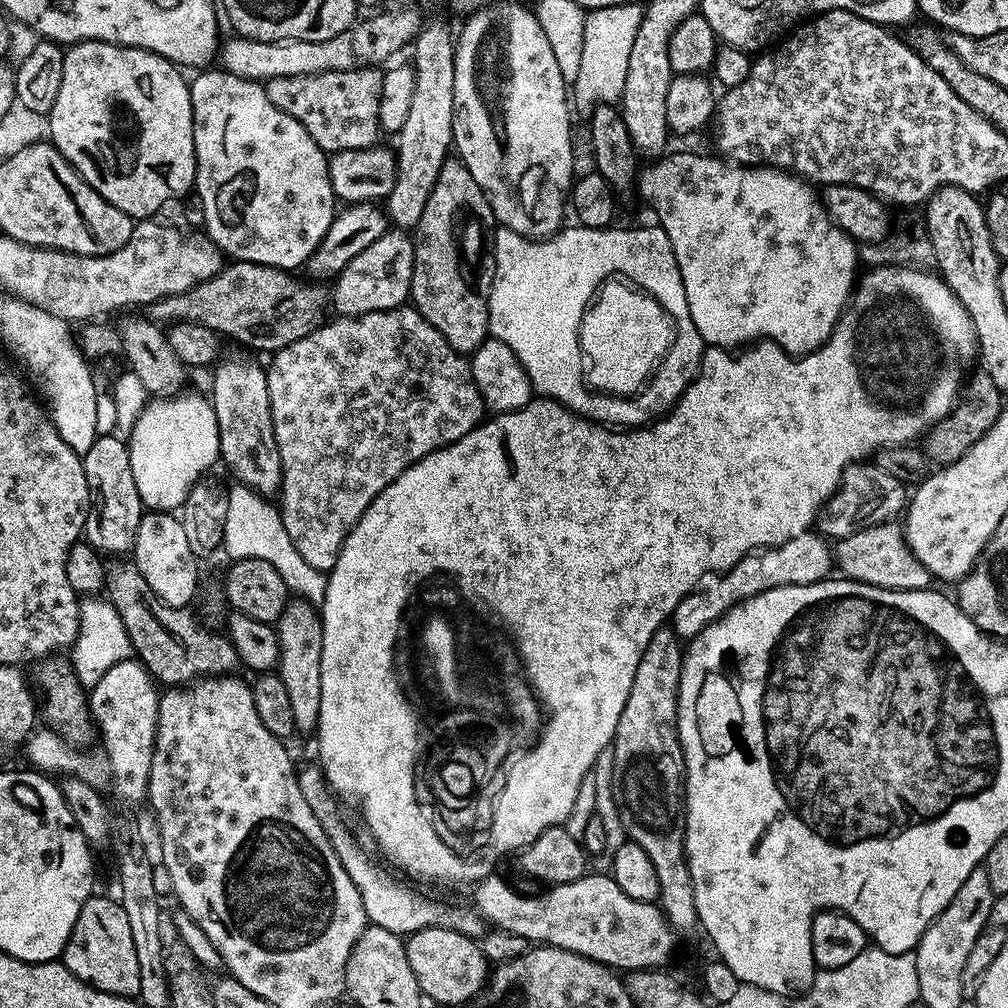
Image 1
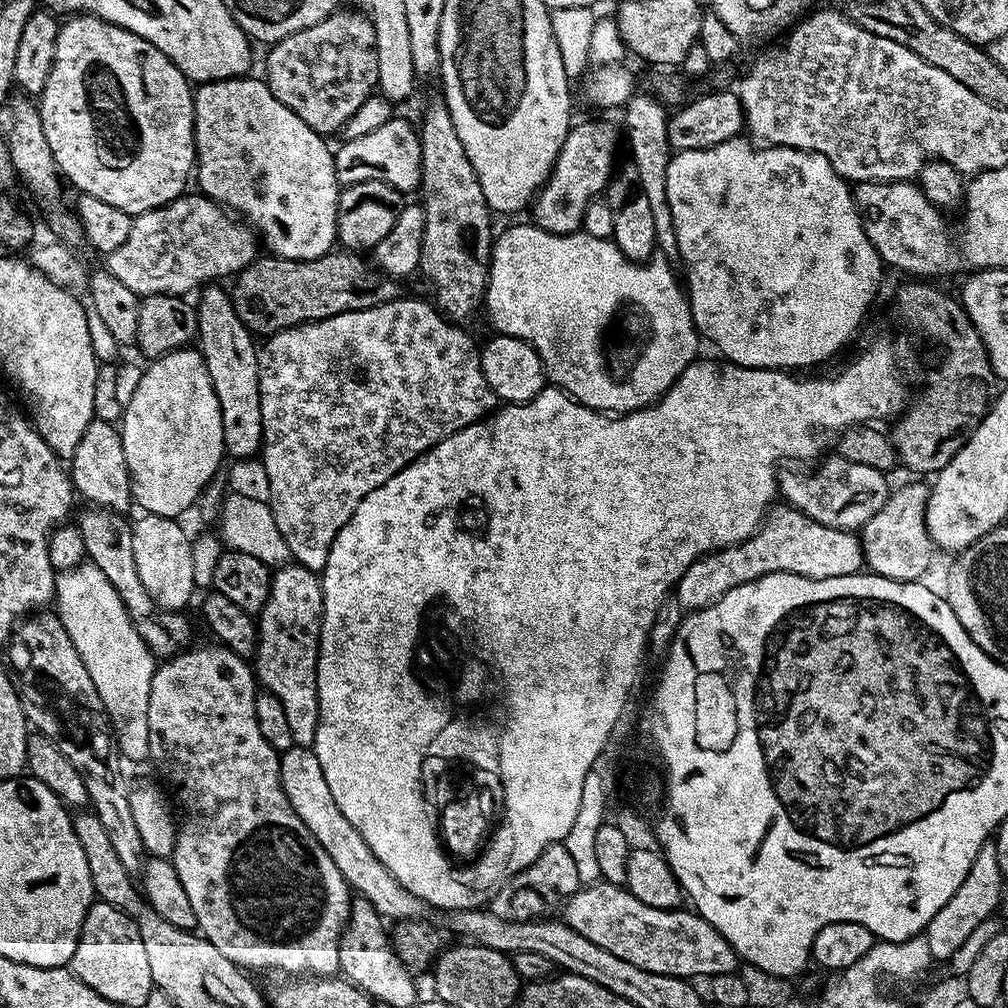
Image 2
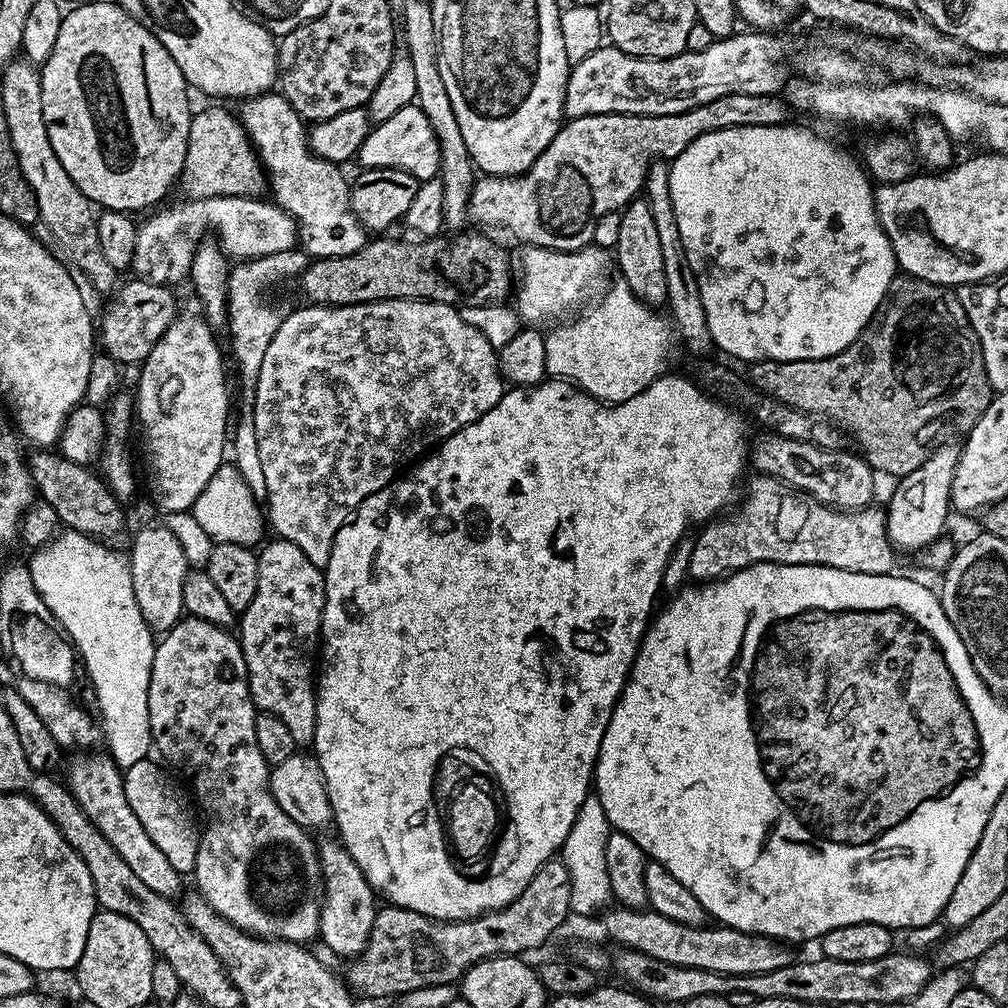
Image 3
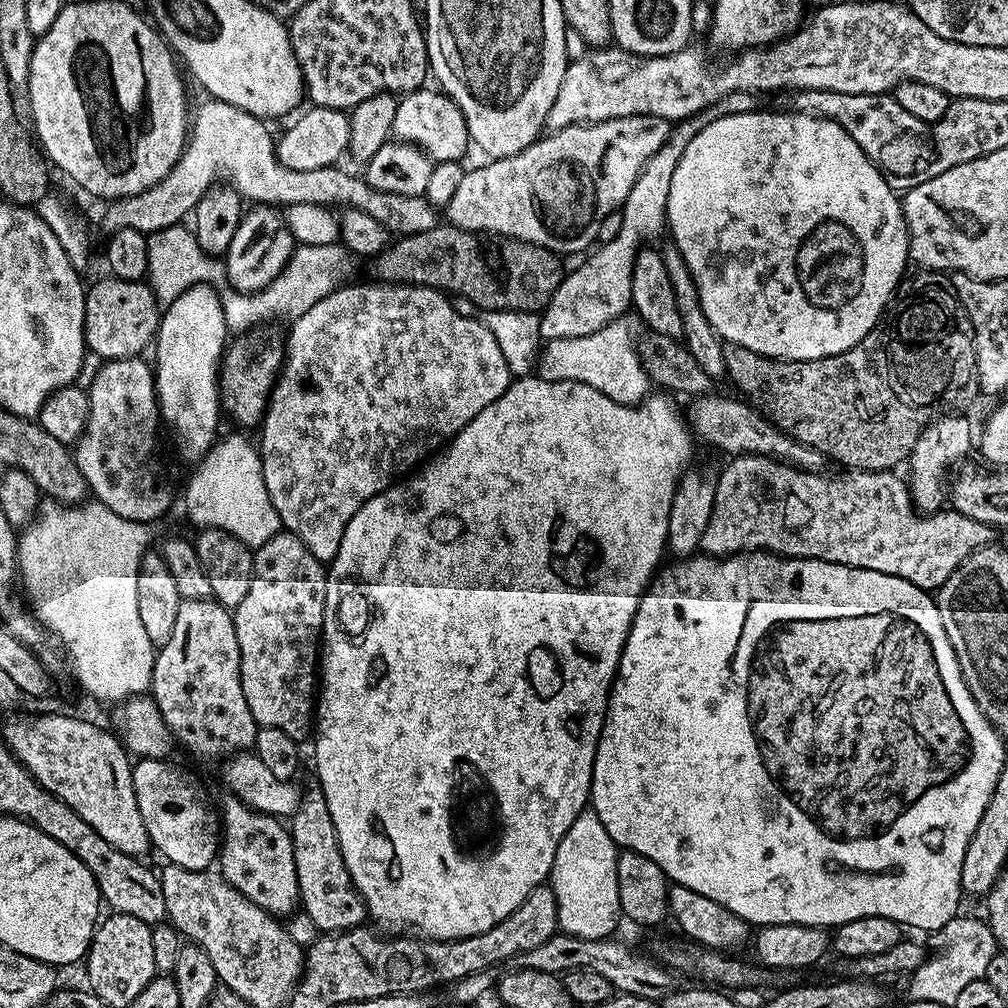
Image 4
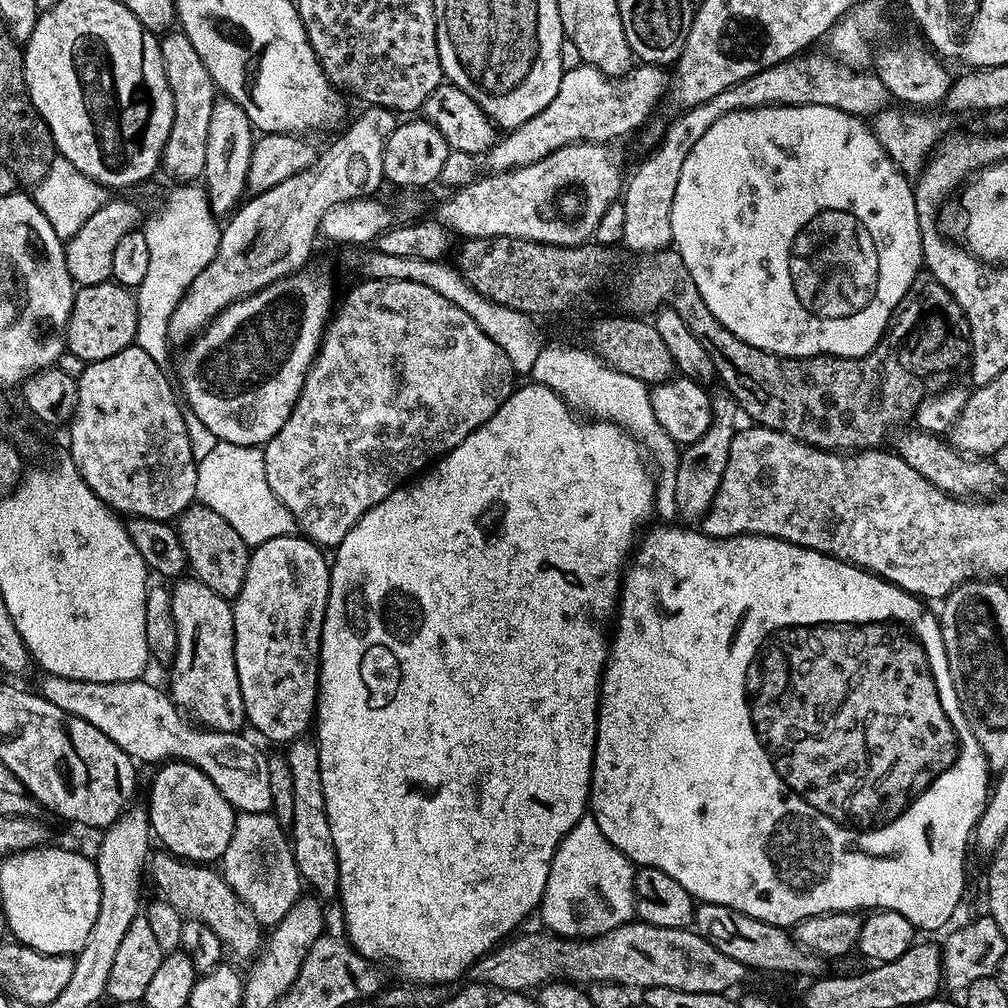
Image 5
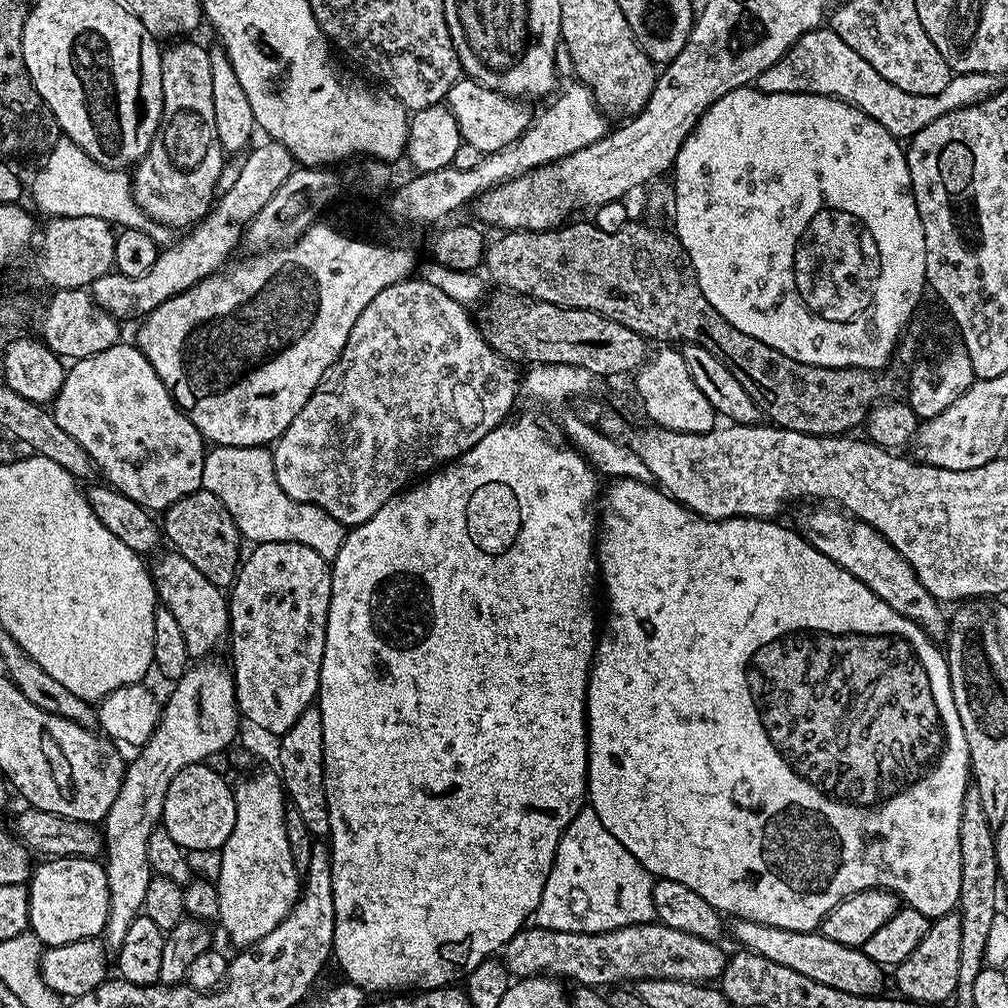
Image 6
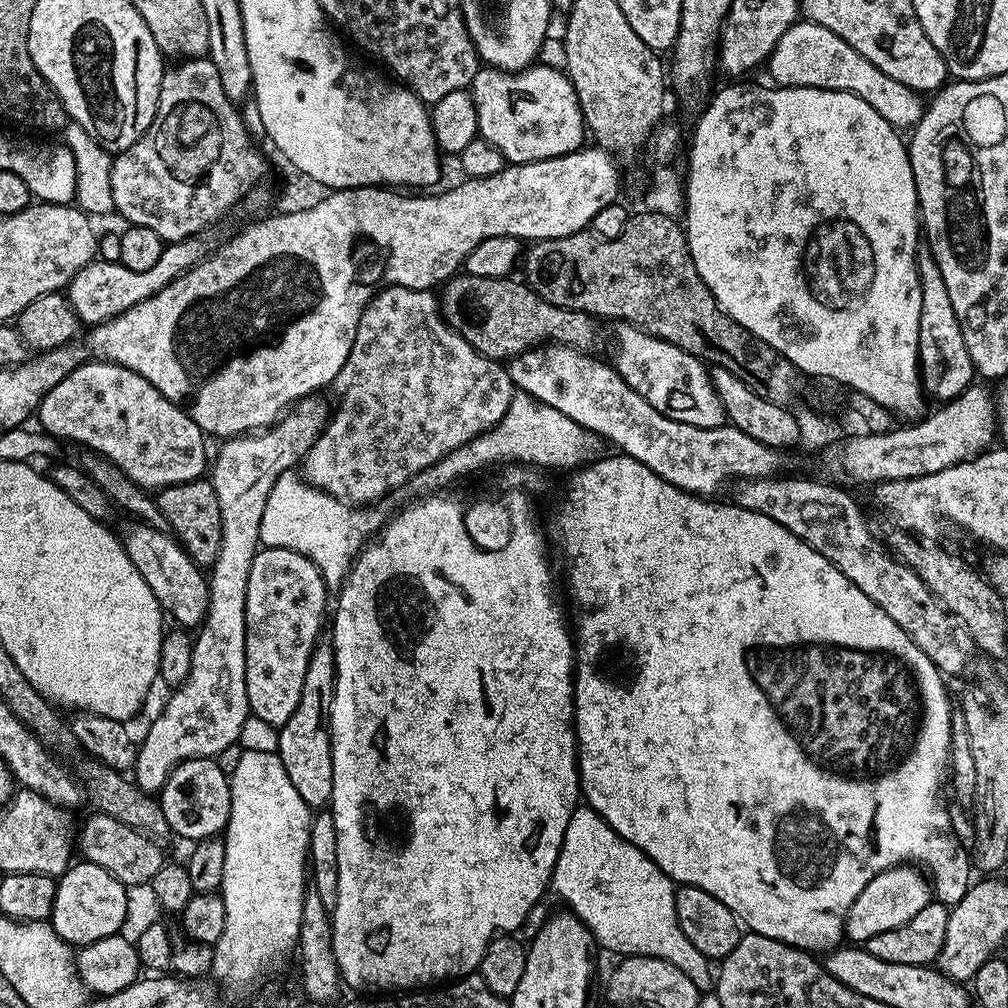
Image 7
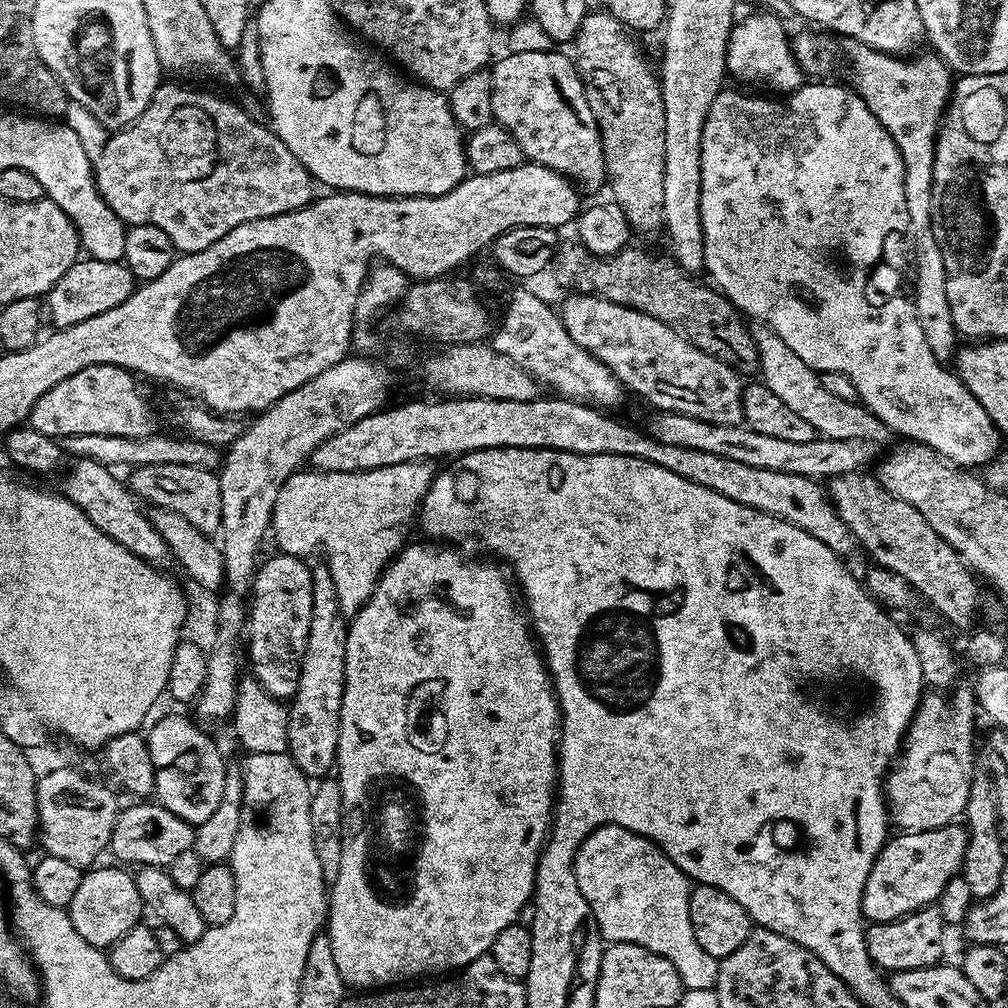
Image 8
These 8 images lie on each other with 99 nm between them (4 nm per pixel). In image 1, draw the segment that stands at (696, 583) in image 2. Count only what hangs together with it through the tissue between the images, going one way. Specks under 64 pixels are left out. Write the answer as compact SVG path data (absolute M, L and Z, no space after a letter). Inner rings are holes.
M815 531L803 532L774 548L762 548L742 557L726 572L705 576L702 586L678 602L670 617L670 627L681 641L687 642L706 630L706 626L725 616L735 604L741 604L743 600L778 586L816 584L825 579L831 573L828 571L833 571L833 568L834 552L829 541Z

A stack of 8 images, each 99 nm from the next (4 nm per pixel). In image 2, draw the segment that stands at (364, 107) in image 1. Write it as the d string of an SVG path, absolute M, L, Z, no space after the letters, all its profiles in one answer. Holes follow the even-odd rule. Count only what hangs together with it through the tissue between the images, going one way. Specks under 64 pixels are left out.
M341 10L318 22L315 31L299 32L297 36L287 36L267 49L268 61L264 64L263 75L269 90L310 130L321 136L331 137L331 132L339 133L355 112L369 100L378 88L378 50L376 49L376 31L371 19L360 12Z

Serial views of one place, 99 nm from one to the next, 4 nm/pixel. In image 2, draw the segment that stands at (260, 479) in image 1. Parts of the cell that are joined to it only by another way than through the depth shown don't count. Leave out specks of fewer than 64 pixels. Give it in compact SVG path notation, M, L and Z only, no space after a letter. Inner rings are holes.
M220 286L205 287L199 293L200 301L194 304L198 318L198 351L204 355L214 394L218 394L225 453L232 458L252 458L261 451L264 442L258 344L255 344L254 333L245 326L242 318L238 318L231 295L216 287Z

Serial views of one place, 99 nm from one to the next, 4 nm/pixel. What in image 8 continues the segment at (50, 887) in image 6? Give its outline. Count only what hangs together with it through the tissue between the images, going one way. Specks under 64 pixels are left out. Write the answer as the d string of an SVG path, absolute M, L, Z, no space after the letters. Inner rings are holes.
M120 866L100 867L93 867L81 875L78 882L78 894L74 894L66 911L72 920L74 930L78 930L78 934L82 934L86 942L90 942L95 948L104 950L117 944L135 924L141 923L140 912L143 913L145 907L138 894L135 875L131 871Z

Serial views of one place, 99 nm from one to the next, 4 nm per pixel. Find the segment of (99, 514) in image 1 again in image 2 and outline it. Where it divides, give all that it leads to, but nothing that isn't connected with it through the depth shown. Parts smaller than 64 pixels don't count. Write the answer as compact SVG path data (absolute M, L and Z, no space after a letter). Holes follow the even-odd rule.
M94 418L90 426L86 426L86 434L82 434L82 442L78 442L70 458L70 475L73 489L79 495L81 492L89 505L121 514L133 507L132 475L126 466L126 450L122 450L120 430L115 423Z

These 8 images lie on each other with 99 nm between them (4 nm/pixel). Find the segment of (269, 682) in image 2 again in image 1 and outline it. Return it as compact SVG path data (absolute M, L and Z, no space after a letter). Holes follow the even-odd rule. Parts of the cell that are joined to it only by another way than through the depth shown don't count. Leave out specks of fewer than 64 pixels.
M292 598L282 610L280 619L276 621L274 627L280 647L278 675L282 678L282 686L286 686L286 691L290 694L290 703L294 705L296 732L300 734L302 732L315 733L318 714L322 710L322 622L320 621L320 613L304 600Z

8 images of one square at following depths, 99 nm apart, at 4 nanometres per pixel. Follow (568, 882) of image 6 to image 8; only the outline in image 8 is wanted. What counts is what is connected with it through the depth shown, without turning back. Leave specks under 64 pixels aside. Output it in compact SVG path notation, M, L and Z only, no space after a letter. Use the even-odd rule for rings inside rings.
M604 824L582 842L572 874L575 891L586 898L595 927L605 941L646 946L676 967L687 990L715 989L720 961L698 946L694 926L690 926L693 885L657 844L617 824Z

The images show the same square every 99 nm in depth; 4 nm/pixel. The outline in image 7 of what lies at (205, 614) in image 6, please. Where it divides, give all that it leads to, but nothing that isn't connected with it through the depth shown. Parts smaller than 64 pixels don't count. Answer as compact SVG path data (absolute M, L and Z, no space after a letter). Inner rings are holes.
M132 522L122 543L130 562L146 578L146 586L154 590L161 609L185 630L199 629L208 612L208 582L201 565L195 564L184 550L183 544L167 531L153 528L151 524ZM172 615L172 616L171 616Z

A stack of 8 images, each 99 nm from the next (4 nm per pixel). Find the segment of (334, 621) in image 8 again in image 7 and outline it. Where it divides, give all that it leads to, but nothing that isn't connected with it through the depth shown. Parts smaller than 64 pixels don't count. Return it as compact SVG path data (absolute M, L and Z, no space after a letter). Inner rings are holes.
M317 643L310 654L310 666L306 666L306 679L302 681L302 698L298 698L298 706L294 706L294 714L286 723L279 725L278 755L282 758L282 766L286 766L286 775L294 785L294 790L313 810L324 810L329 807L334 782L334 766L332 765L332 732L328 728L330 710L334 702L334 686L336 685L336 652L331 643Z

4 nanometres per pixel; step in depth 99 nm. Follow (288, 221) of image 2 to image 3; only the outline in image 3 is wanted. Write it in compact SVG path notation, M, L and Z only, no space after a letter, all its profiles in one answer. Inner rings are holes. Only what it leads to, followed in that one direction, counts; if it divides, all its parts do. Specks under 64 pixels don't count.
M269 90L263 96L250 96L239 101L240 125L252 140L266 173L271 199L284 212L291 214L298 229L298 244L312 258L345 256L362 250L369 233L358 222L350 206L349 181L340 180L341 169L313 153L308 144L309 129L305 121L286 102L286 98Z

